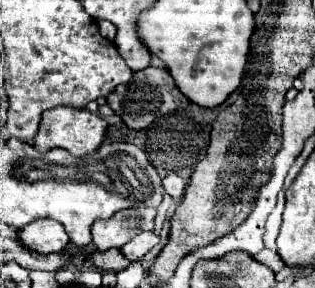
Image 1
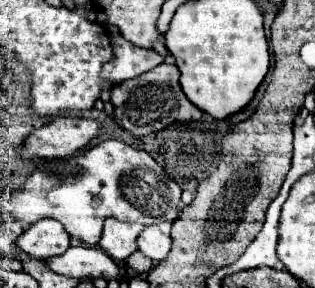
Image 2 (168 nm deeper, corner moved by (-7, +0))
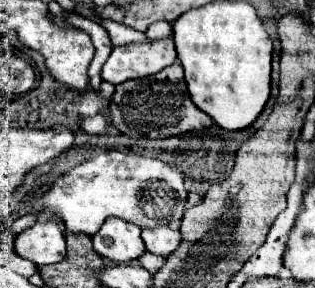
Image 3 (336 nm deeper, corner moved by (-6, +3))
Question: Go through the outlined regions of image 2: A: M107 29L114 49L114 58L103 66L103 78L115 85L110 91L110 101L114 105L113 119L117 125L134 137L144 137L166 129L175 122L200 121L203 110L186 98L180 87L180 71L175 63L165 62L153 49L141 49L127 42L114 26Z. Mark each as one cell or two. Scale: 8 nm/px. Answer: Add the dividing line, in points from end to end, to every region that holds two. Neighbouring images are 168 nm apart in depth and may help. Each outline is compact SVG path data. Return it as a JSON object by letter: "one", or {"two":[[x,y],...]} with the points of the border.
{"A":{"two":[[164,62],[162,61],[151,69],[114,84]]}}

